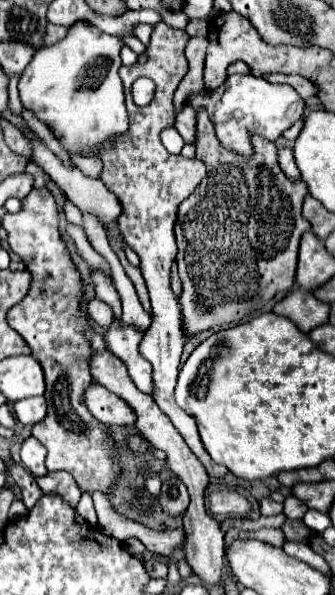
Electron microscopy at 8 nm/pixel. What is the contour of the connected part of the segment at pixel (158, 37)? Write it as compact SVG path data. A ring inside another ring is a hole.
M158 23L146 53L150 59L146 63L134 63L130 67L120 67L120 77L124 83L124 95L126 95L126 109L130 117L130 127L126 133L114 137L114 145L104 145L94 149L94 153L86 151L86 157L98 157L102 161L102 173L100 181L112 191L120 205L122 215L118 217L118 229L122 233L124 243L134 249L140 257L140 271L146 281L150 301L152 301L152 325L142 337L140 343L140 355L152 365L152 381L154 391L152 399L156 405L170 417L174 427L180 431L180 435L186 439L192 453L200 459L200 463L206 467L208 475L212 477L224 477L228 473L226 467L214 463L210 455L206 455L206 449L202 447L198 429L194 419L182 411L174 401L174 387L178 379L178 363L182 355L182 347L186 343L184 325L182 325L182 313L178 305L178 297L170 289L170 265L176 259L176 239L174 239L174 219L176 209L182 199L186 199L194 187L206 177L206 167L200 159L186 159L182 155L172 155L166 151L166 147L160 141L160 133L166 127L172 127L175 119L174 91L184 79L188 71L188 61L184 57L184 47L188 43L190 35L184 29L174 29L166 23ZM138 77L150 77L156 83L156 95L148 107L136 107L132 101L130 87Z

